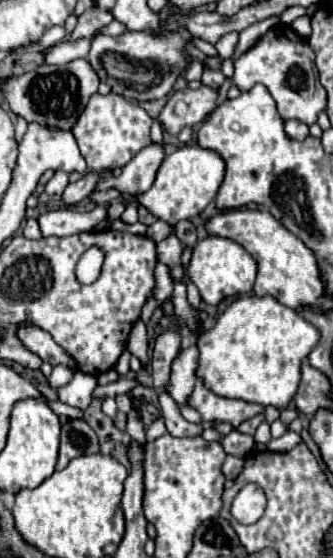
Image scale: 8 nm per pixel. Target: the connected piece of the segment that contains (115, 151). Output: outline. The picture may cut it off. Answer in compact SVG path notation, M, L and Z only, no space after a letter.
M93 94L85 112L79 116L73 128L73 136L77 140L79 152L85 158L89 170L103 172L115 166L125 166L141 148L149 146L151 124L153 124L153 118L141 106L125 100L123 96Z

